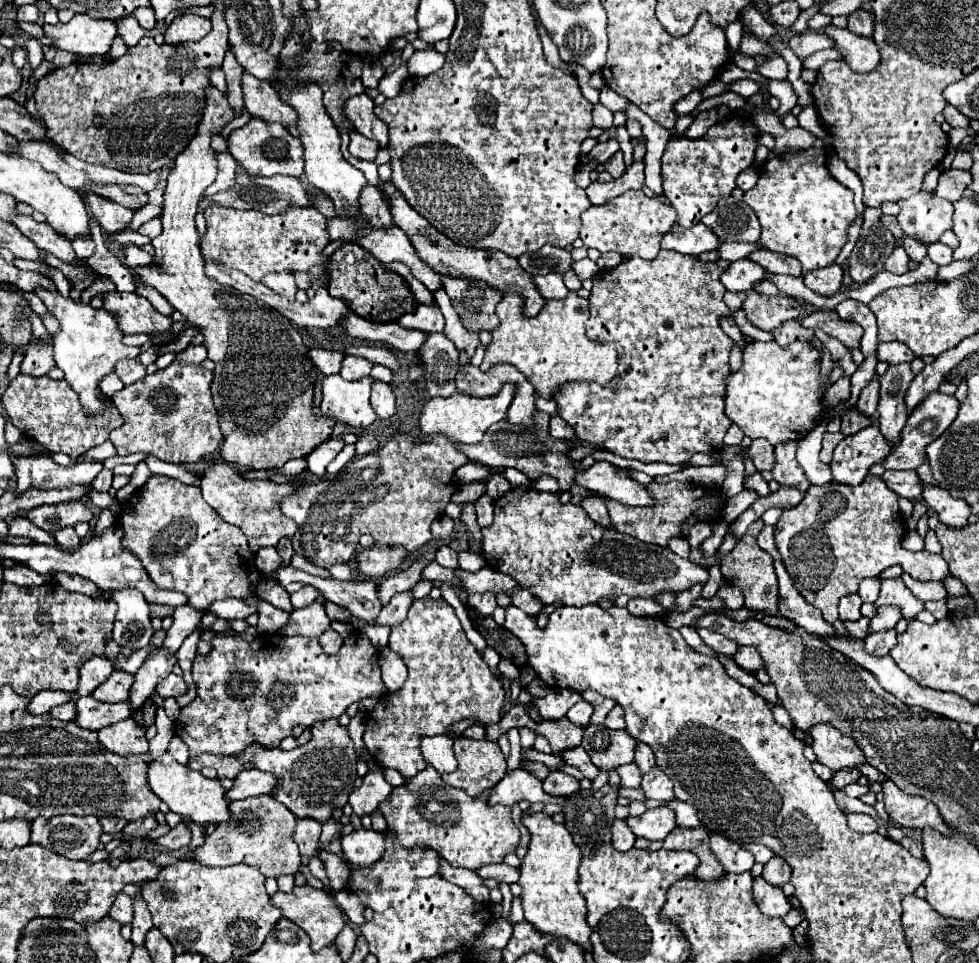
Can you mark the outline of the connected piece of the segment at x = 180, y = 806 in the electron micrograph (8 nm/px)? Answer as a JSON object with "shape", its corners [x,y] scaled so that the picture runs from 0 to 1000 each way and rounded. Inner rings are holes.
{"shape":[[[173,781],[164,783],[162,787],[158,787],[150,793],[150,812],[152,812],[154,820],[158,822],[158,827],[162,827],[177,843],[191,847],[205,858],[224,856],[234,849],[234,841],[232,841],[234,833],[228,829],[230,818],[224,814],[224,810],[209,808],[205,802],[199,802],[199,800],[179,791]]]}

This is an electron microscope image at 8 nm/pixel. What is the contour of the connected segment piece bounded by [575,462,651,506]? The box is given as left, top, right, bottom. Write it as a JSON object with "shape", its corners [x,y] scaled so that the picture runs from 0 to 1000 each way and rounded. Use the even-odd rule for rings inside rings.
{"shape":[[[608,480],[600,488],[589,488],[587,503],[640,525],[665,525],[665,515],[659,505],[636,490],[630,492],[622,480]]]}

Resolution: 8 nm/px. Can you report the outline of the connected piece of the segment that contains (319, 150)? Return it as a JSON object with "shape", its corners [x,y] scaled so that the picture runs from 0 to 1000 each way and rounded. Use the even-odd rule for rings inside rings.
{"shape":[[[316,87],[312,91],[299,93],[299,96],[287,96],[287,104],[297,108],[303,118],[305,118],[305,139],[307,139],[307,147],[309,147],[309,164],[312,164],[312,185],[314,189],[328,197],[332,204],[336,204],[342,212],[342,220],[346,224],[354,222],[354,216],[350,214],[352,210],[356,214],[367,216],[367,201],[369,197],[375,193],[375,185],[369,177],[365,177],[363,172],[359,172],[350,160],[348,160],[348,141],[344,131],[338,127],[338,120],[334,118],[330,106],[330,96],[326,89]]]}

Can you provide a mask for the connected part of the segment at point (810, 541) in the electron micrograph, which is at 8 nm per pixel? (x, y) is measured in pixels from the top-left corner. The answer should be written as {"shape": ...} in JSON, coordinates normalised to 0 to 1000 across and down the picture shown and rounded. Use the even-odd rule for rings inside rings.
{"shape":[[[890,492],[885,495],[874,506],[861,505],[861,503],[826,505],[820,519],[812,528],[802,530],[792,546],[792,567],[794,567],[794,573],[798,575],[804,596],[808,598],[810,606],[820,617],[820,621],[824,621],[832,631],[837,631],[841,642],[847,648],[851,648],[857,642],[855,638],[857,621],[861,621],[863,617],[875,615],[877,604],[882,600],[898,598],[908,588],[918,586],[922,594],[926,594],[928,598],[941,604],[965,604],[965,600],[969,598],[967,584],[961,577],[931,573],[922,569],[920,561],[926,548],[924,548],[924,540],[920,538],[918,523],[916,523],[918,515],[909,509],[900,496]]]}

